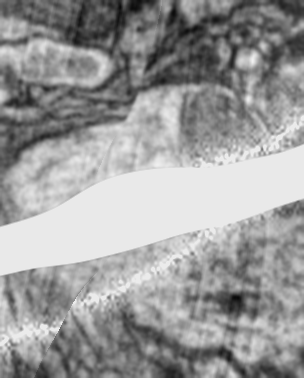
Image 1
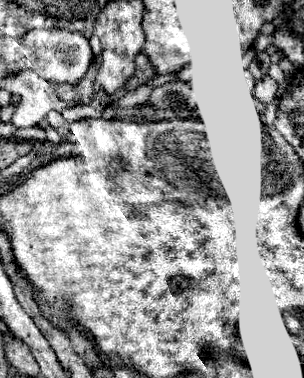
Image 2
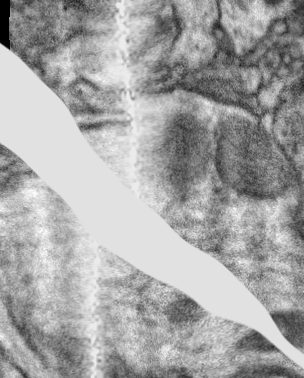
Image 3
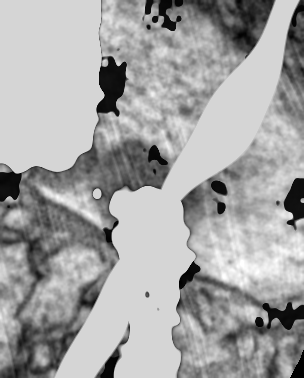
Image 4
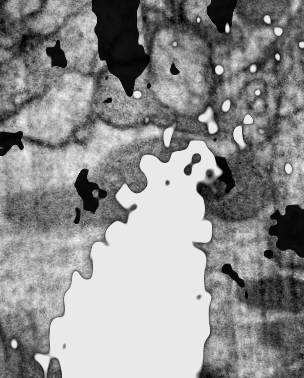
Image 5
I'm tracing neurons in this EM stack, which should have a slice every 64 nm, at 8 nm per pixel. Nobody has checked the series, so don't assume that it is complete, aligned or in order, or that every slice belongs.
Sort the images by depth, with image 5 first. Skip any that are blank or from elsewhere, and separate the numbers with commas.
5, 4, 3, 2, 1

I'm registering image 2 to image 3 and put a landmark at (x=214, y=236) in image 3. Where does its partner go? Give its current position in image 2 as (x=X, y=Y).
(x=184, y=242)

